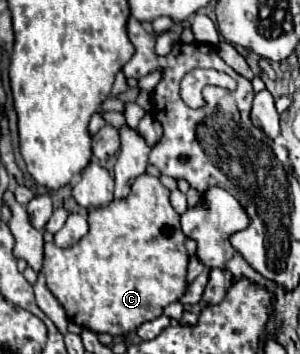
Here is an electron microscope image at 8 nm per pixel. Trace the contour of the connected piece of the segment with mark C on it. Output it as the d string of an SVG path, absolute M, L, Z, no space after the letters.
M149 174L137 178L131 186L131 194L121 202L113 200L105 210L91 210L89 232L79 244L65 250L47 242L43 248L45 286L61 302L67 318L77 326L113 337L136 331L143 322L161 316L169 302L177 302L181 298L187 284L187 262L185 234L179 226L179 214L169 204L169 190L159 182L159 178Z

